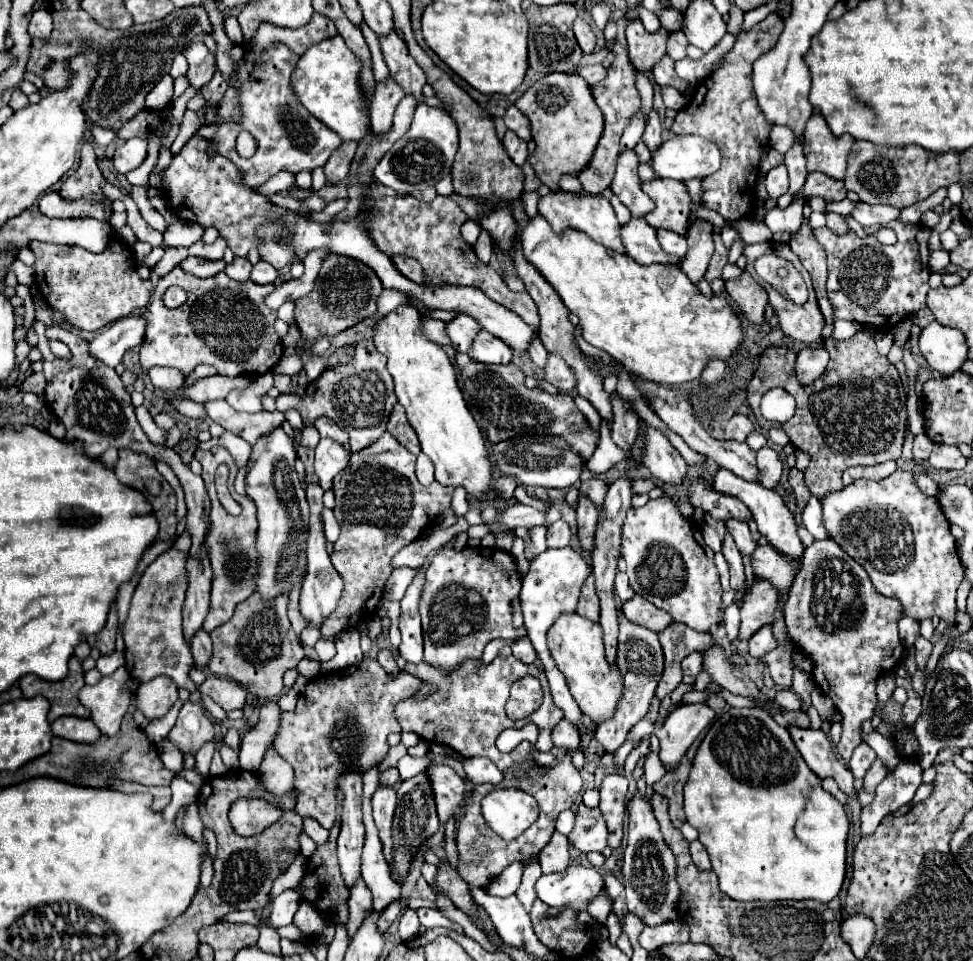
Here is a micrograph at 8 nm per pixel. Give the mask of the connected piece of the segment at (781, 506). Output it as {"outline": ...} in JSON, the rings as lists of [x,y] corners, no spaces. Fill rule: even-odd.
{"outline":[[[720,468],[718,474],[714,476],[714,482],[712,482],[714,488],[718,488],[720,492],[724,494],[730,494],[730,496],[736,496],[740,498],[752,512],[756,524],[758,524],[758,532],[768,540],[770,546],[774,546],[776,552],[784,554],[786,558],[790,560],[800,560],[802,554],[804,554],[804,546],[800,542],[800,536],[798,536],[798,526],[794,522],[794,516],[792,512],[788,510],[786,502],[776,494],[776,492],[766,492],[766,488],[762,488],[758,482],[748,482],[748,480],[742,480],[738,478],[736,474],[732,474],[730,470],[726,468]]]}

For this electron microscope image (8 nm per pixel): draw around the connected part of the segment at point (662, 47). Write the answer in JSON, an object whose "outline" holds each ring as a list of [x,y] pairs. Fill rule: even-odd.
{"outline":[[[640,18],[630,20],[626,26],[626,40],[628,40],[628,54],[630,62],[640,74],[650,74],[652,68],[662,60],[666,54],[666,40],[670,32],[660,28],[656,32],[648,32]]]}

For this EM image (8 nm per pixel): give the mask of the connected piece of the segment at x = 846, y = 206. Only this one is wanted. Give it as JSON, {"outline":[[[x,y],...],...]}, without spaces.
{"outline":[[[848,198],[846,200],[840,200],[840,202],[830,202],[826,200],[826,212],[836,212],[836,214],[850,214],[854,210],[854,202],[850,202]]]}

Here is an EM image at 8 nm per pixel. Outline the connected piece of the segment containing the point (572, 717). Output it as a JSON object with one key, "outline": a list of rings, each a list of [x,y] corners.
{"outline":[[[570,546],[566,548],[548,548],[546,552],[538,554],[532,562],[530,562],[530,572],[524,576],[522,580],[522,590],[520,590],[520,606],[522,606],[522,616],[524,616],[524,628],[526,628],[526,636],[530,638],[538,660],[542,664],[542,670],[550,682],[550,690],[552,690],[552,698],[554,704],[558,708],[562,708],[564,718],[568,718],[574,726],[580,726],[580,718],[582,712],[578,708],[578,704],[574,702],[566,680],[562,676],[562,672],[556,668],[550,650],[546,646],[546,632],[552,626],[552,622],[558,618],[558,614],[562,612],[574,612],[576,604],[578,604],[578,596],[580,596],[580,588],[586,582],[586,578],[590,576],[590,566],[588,562],[582,558],[582,554],[578,550],[572,550]]]}

